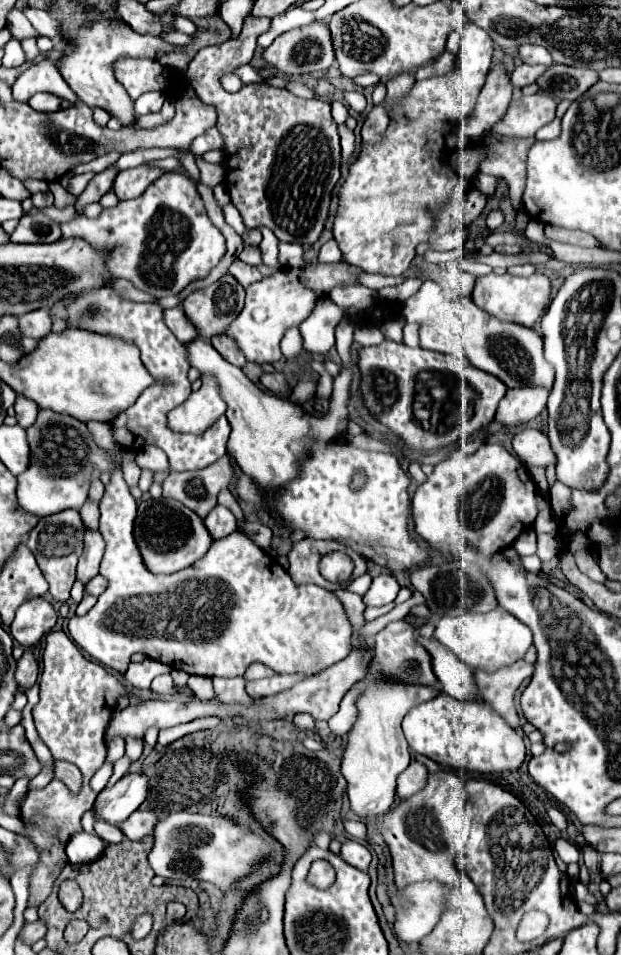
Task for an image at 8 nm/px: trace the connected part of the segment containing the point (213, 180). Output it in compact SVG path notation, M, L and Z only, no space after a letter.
M199 158L199 160L197 160L197 166L199 166L199 170L201 170L201 182L203 182L205 186L215 188L217 184L223 182L225 170L223 170L221 164L209 164L209 162L205 162L203 158Z

